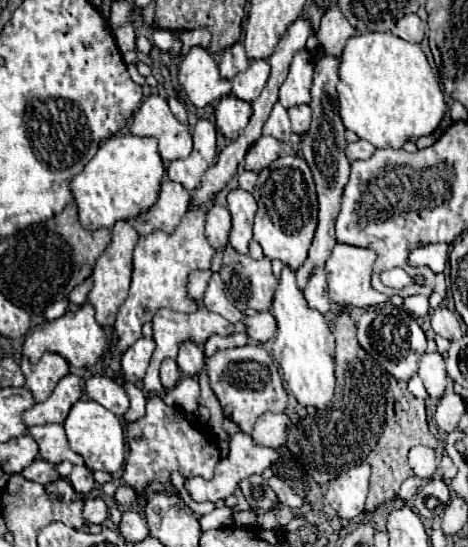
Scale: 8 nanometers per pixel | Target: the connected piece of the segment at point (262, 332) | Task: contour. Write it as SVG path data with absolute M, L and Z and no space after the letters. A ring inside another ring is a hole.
M258 311L256 315L246 317L244 325L246 325L248 337L258 343L268 343L278 333L278 323L270 311Z

